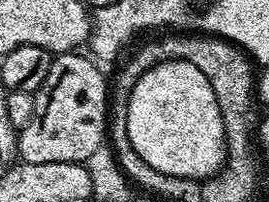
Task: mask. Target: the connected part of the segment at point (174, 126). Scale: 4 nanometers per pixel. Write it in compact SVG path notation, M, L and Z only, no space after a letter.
M166 60L160 61L157 65L150 67L144 74L135 78L136 83L130 87L128 115L126 117L126 131L130 143L134 147L134 151L138 151L138 155L142 155L142 159L146 159L146 163L150 167L154 167L154 171L162 171L162 175L167 177L184 177L187 181L200 181L201 179L212 179L223 170L226 164L225 156L225 140L222 115L219 111L218 99L214 93L214 89L210 85L210 80L204 72L194 67L193 63L182 60Z

